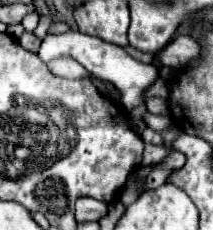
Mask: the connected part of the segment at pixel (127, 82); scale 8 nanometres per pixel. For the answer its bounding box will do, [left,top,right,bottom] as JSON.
[39,30,159,110]

